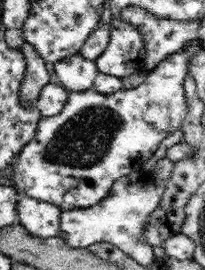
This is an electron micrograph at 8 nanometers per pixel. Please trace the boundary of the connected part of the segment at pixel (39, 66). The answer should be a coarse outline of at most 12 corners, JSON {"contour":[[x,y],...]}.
{"contour":[[29,42],[19,51],[26,72],[18,99],[22,107],[37,103],[50,84],[47,62]]}

